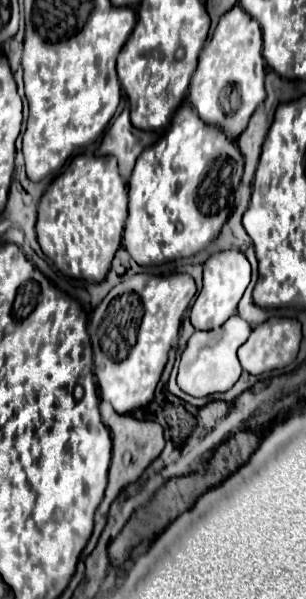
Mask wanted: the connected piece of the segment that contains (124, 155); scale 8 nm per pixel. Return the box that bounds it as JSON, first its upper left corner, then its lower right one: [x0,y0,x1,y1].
[99,108,157,182]

